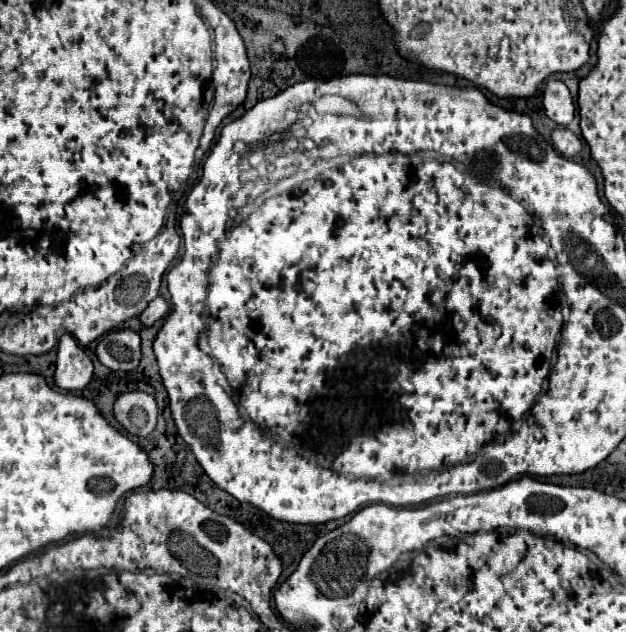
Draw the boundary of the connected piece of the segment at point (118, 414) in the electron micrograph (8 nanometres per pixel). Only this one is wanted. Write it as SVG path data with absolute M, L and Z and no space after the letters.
M134 390L118 396L112 412L118 424L124 426L126 432L132 436L146 438L156 428L158 406L156 400L146 392Z

